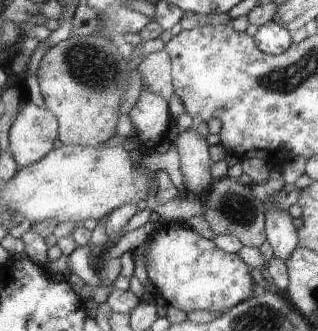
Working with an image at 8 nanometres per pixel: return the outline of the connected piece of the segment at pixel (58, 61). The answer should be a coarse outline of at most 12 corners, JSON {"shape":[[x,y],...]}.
{"shape":[[61,40],[38,70],[63,145],[117,136],[134,71],[117,42]]}

